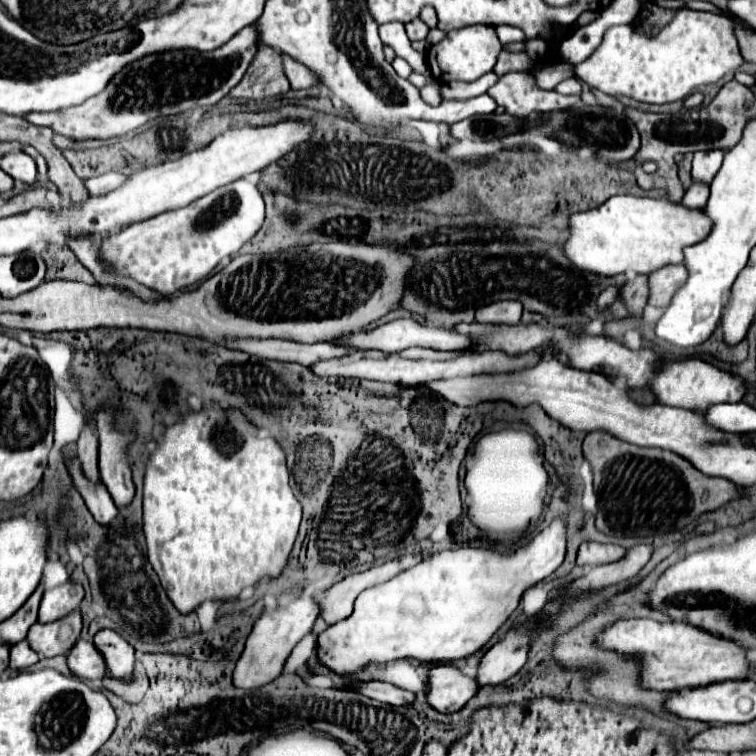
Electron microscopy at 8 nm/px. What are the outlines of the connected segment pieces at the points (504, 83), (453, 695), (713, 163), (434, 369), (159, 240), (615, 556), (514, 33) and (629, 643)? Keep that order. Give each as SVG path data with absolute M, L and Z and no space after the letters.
M509 72L497 80L495 86L487 92L497 106L503 106L505 112L511 116L523 118L533 112L553 112L575 106L581 98L579 96L563 96L557 92L541 90L539 86L531 84L531 72Z
M439 664L429 672L429 704L439 712L461 710L481 688L481 684L451 664Z
M711 150L711 152L695 152L693 158L693 180L697 182L705 182L711 184L711 180L715 178L717 170L721 168L723 162L723 150Z
M407 348L399 354L385 354L377 350L367 352L351 352L341 358L321 360L311 364L311 372L317 376L343 376L343 378L367 378L367 380L381 380L381 382L403 382L403 384L421 384L427 380L439 380L439 378L455 378L455 376L471 376L479 372L509 372L509 370L523 370L527 366L537 364L543 360L547 350L535 350L527 356L507 356L505 352L461 352L455 356L455 352L439 352L429 348Z
M241 178L189 206L131 224L123 232L105 238L101 258L113 264L121 276L131 276L139 284L171 296L185 286L205 280L223 258L237 254L239 248L257 234L263 218L265 204L257 184Z
M585 542L579 548L577 554L577 564L579 566L599 566L599 564L609 564L609 562L617 562L625 556L625 548L623 546L615 546L615 544L599 544L599 542Z
M497 26L497 36L499 36L501 44L525 40L525 34L521 32L521 28L515 28L515 26Z
M621 620L607 630L599 634L599 644L605 646L607 650L615 650L625 656L639 656L643 660L643 686L645 688L655 688L655 690L685 690L685 688L699 688L707 684L717 684L725 680L747 680L751 676L751 662L747 660L747 650L739 646L733 640L719 638L711 632L705 632L703 628L695 628L691 624L681 624L681 622L669 622L661 624L655 620Z

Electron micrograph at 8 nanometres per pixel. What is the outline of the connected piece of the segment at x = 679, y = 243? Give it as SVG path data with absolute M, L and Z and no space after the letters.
M615 196L599 208L573 214L569 218L569 240L563 252L569 260L589 272L615 274L649 274L667 264L683 262L683 248L705 240L713 228L705 210L691 210L667 198Z

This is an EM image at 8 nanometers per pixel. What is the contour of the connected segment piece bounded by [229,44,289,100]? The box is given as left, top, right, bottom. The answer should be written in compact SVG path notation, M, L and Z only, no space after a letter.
M257 44L257 54L249 64L243 80L229 92L233 98L263 100L289 90L289 80L283 70L281 52L265 44Z

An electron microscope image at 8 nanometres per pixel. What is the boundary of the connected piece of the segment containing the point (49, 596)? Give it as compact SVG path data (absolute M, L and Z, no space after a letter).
M65 582L63 586L49 588L43 594L41 608L39 608L39 622L49 624L55 620L61 620L73 612L79 610L79 604L83 600L83 586L75 582Z

